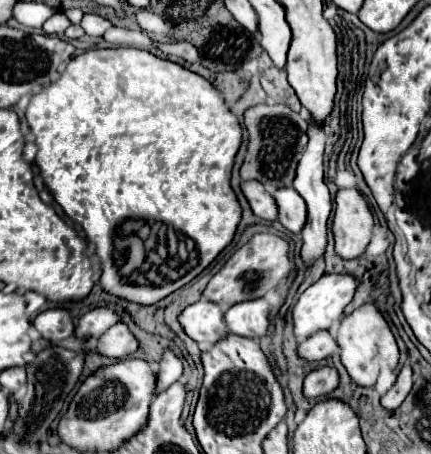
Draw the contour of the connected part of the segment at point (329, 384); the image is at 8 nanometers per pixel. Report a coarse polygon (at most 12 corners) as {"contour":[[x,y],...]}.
{"contour":[[318,367],[304,379],[306,397],[330,395],[340,383],[334,367]]}

